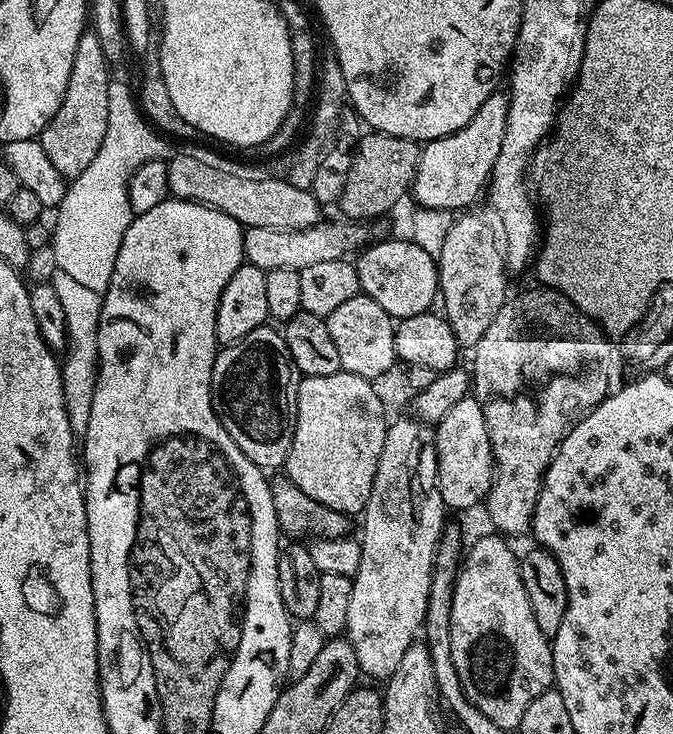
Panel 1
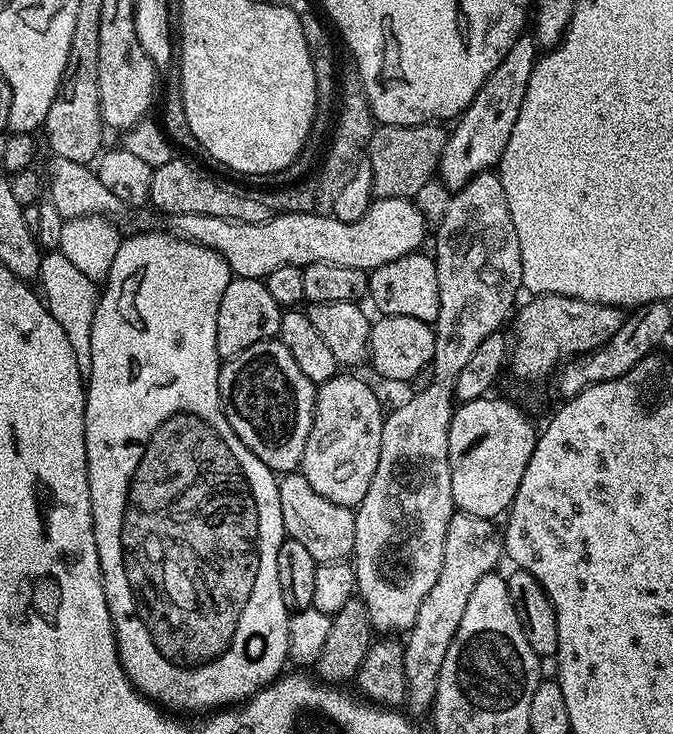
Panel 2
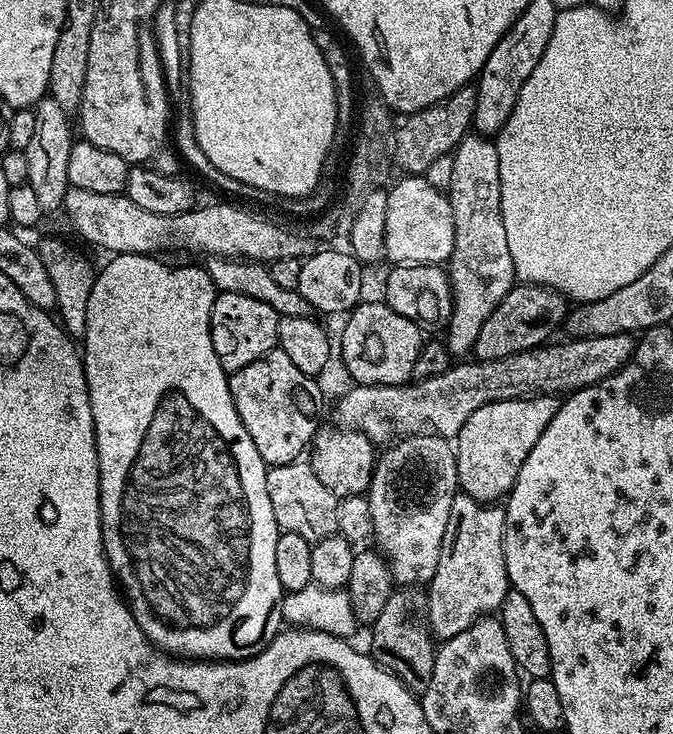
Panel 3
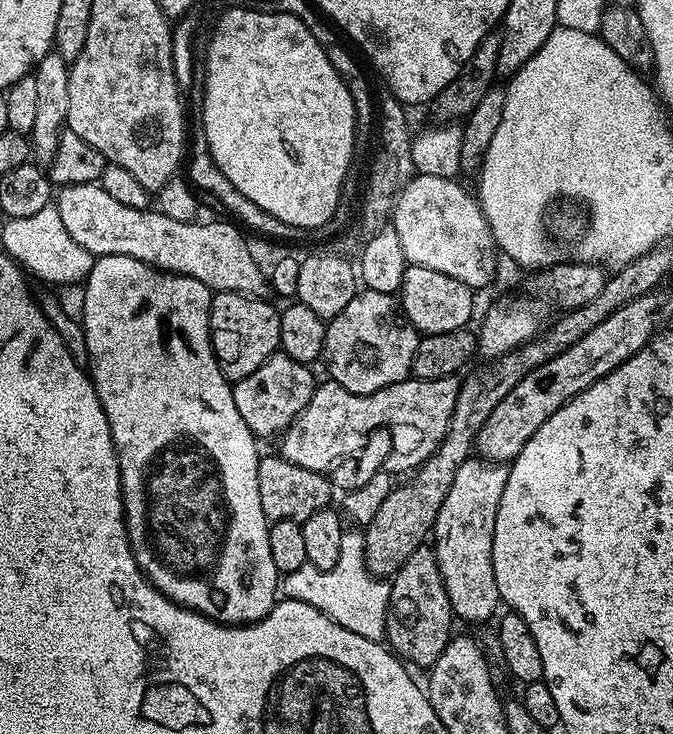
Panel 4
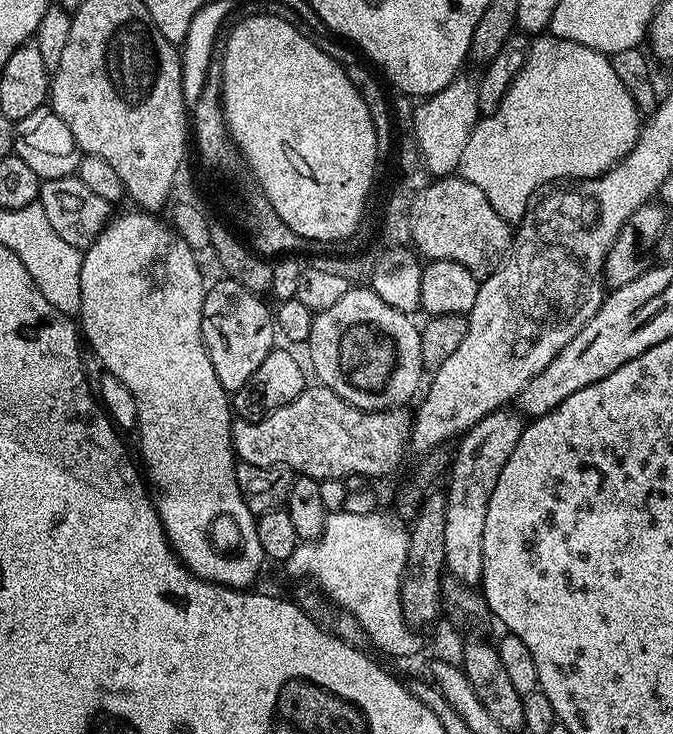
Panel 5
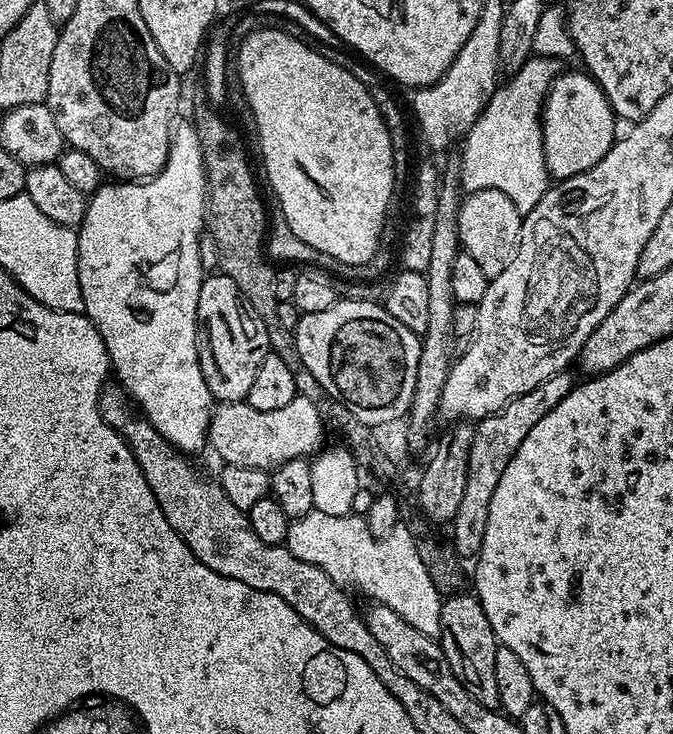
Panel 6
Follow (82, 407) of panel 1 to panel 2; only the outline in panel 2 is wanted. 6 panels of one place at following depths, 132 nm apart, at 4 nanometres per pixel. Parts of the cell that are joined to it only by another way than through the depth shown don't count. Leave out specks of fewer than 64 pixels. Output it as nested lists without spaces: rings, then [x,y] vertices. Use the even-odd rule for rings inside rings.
[[[48,250],[41,258],[40,275],[38,277],[39,291],[48,306],[48,313],[62,326],[66,339],[74,350],[74,358],[78,358],[81,373],[87,374],[92,368],[90,358],[90,330],[94,326],[94,314],[98,299],[97,281],[82,274],[59,250]]]

